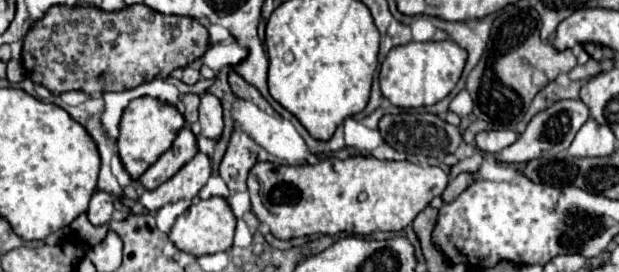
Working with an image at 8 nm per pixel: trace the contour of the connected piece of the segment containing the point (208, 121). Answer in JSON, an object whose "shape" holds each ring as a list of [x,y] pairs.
{"shape":[[[204,92],[200,96],[200,124],[202,124],[202,136],[206,138],[214,138],[218,140],[220,134],[222,134],[222,106],[220,106],[220,100],[210,94],[210,92]]]}

